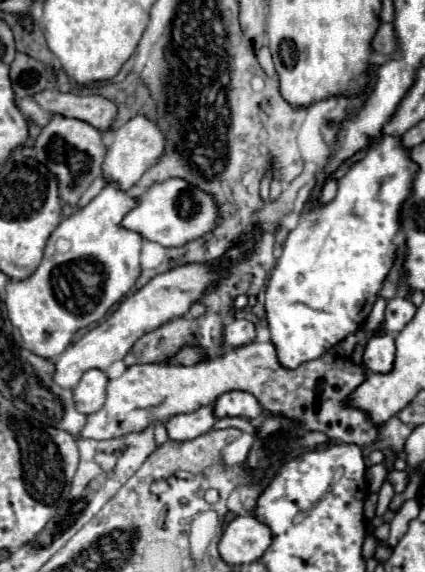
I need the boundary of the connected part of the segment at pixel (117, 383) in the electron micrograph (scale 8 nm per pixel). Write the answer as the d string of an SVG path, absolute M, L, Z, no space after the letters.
M380 325L374 331L364 331L358 329L356 333L348 335L344 341L340 341L336 347L328 349L322 357L318 357L316 361L308 361L304 365L300 365L298 369L286 369L280 365L278 357L276 357L276 347L274 343L248 343L244 347L226 347L226 351L210 361L200 361L196 365L132 365L125 366L124 363L114 363L105 374L108 377L108 389L106 389L106 403L100 411L90 413L86 417L86 425L84 429L78 433L78 437L86 437L86 439L114 439L114 437L122 437L126 433L132 431L142 431L146 429L152 421L168 421L170 417L178 415L178 413L190 413L196 411L204 405L210 405L212 401L216 401L216 397L220 397L222 393L240 389L240 391L248 391L252 393L272 415L278 417L288 417L290 421L296 421L296 425L300 425L302 431L320 431L326 433L328 439L334 441L344 441L344 443L354 443L360 447L368 447L378 439L380 433L380 425L374 425L368 417L368 413L364 413L362 409L356 409L352 405L348 405L348 397L356 391L356 385L364 383L364 377L368 373L368 367L362 361L364 355L364 347L368 345L370 337L376 333L386 333L384 325Z

